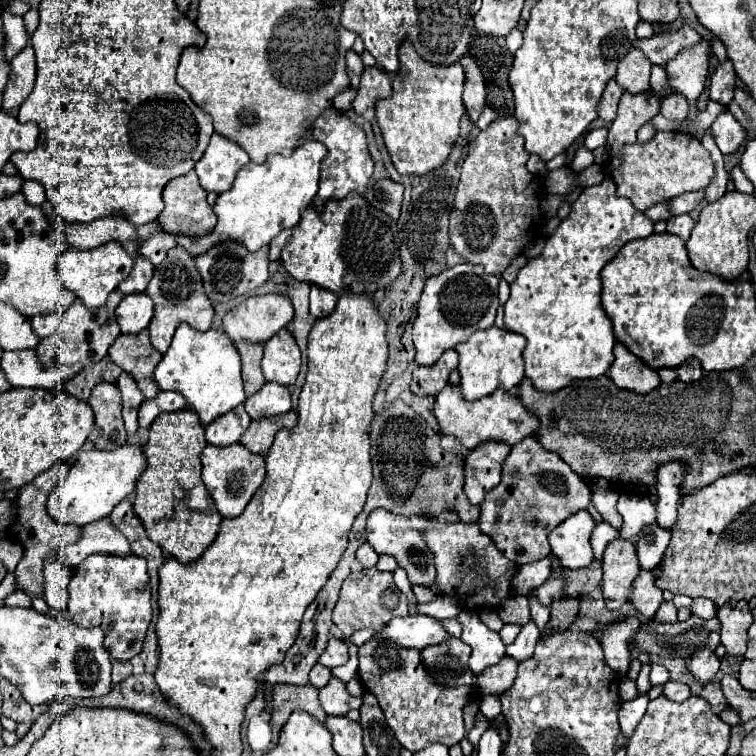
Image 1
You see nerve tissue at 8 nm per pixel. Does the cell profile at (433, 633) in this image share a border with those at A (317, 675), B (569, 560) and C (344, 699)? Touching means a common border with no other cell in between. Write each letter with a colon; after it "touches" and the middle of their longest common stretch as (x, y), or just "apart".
A: apart
B: apart
C: apart

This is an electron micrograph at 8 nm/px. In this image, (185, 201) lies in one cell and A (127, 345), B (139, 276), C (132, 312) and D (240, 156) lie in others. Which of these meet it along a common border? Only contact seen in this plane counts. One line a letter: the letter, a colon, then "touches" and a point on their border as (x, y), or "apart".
A: apart
B: apart
C: apart
D: touches (199, 181)

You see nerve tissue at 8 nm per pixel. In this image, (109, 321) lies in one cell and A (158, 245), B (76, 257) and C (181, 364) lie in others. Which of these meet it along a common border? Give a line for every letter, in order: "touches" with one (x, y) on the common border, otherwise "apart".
A: apart
B: touches (90, 308)
C: apart

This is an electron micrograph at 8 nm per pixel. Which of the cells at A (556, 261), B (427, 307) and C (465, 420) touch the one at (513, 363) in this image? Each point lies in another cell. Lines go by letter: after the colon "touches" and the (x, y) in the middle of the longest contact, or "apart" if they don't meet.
A: touches (523, 347)
B: touches (472, 334)
C: touches (484, 396)

